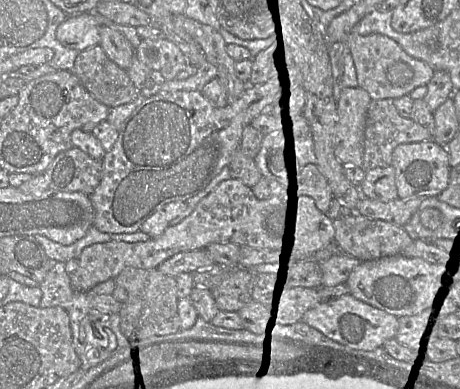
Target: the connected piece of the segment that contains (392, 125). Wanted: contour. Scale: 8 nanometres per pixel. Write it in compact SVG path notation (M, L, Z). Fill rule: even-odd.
M372 100L368 106L362 162L362 168L365 171L391 166L393 152L400 144L421 142L431 138L425 127L415 122L411 117L401 116L393 100Z

